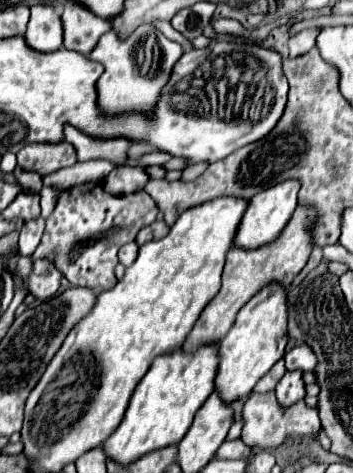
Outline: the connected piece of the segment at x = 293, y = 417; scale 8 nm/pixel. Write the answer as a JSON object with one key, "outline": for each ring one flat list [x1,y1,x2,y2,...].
{"outline":[[251,393,251,399,245,403,243,407,243,419,245,419,245,427,241,433,241,441,249,447,259,447,259,449,277,449,279,445,285,443,287,437,311,437,317,435,321,429,321,421,317,415,317,409,307,407,305,401,295,403,291,409,283,409,277,399,275,393]]}

